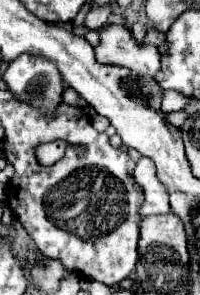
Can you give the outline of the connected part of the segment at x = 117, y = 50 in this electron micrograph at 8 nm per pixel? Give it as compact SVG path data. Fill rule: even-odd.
M109 24L101 34L101 44L95 48L99 64L125 66L139 76L155 76L161 66L161 56L153 44L137 44L123 24Z

